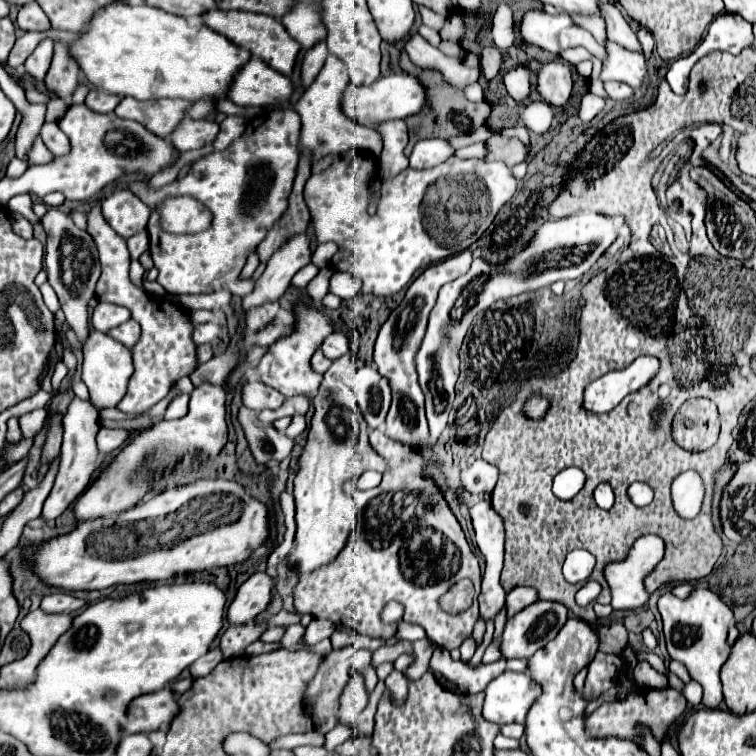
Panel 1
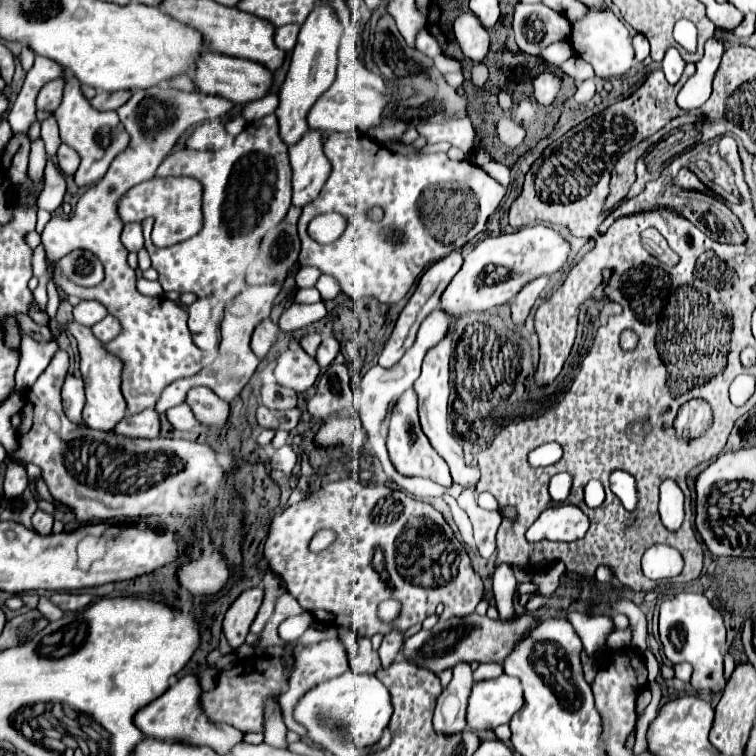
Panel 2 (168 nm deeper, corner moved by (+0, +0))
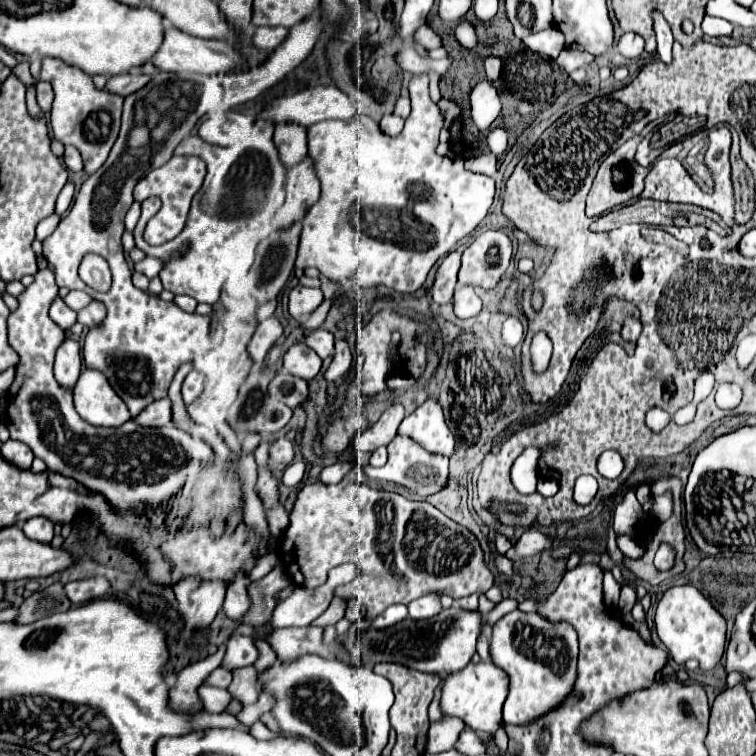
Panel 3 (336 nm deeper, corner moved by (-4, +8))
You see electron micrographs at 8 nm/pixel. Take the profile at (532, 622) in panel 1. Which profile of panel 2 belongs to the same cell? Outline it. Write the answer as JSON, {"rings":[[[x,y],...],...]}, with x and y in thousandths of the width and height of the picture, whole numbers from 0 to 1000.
{"rings":[[[630,810],[611,817],[598,815],[593,820],[582,820],[569,833],[556,833],[553,839],[537,844],[532,854],[532,870],[577,892],[601,884],[606,876],[664,876],[675,865],[677,852],[690,844],[690,836],[706,831],[709,825],[712,820],[701,815],[685,815],[677,823],[648,820],[646,815],[632,815]]]}

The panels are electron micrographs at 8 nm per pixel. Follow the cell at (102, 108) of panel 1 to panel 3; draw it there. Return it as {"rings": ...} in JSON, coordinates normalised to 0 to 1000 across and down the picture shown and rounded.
{"rings":[[[167,98],[167,101],[151,101],[140,108],[140,119],[148,124],[156,124],[161,130],[177,124],[185,119],[193,108],[198,108],[198,101],[193,98]]]}

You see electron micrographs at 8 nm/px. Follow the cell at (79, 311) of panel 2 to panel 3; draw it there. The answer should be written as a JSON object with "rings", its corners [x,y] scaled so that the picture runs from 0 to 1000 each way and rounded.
{"rings":[[[95,384],[87,394],[85,394],[85,399],[95,407],[95,410],[108,410],[108,407],[114,407],[114,402],[119,402],[122,399],[122,394],[114,389],[114,386],[108,386],[108,384]]]}

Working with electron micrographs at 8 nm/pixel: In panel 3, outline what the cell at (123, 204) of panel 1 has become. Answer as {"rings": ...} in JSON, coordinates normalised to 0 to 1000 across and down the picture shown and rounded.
{"rings":[[[228,206],[225,214],[220,214],[217,220],[196,228],[177,249],[177,265],[180,267],[190,267],[198,259],[209,259],[214,265],[214,275],[212,280],[204,286],[204,291],[196,294],[190,315],[196,317],[196,323],[217,323],[222,317],[228,317],[230,312],[235,312],[235,307],[243,304],[246,291],[249,291],[249,280],[251,280],[251,270],[254,270],[254,259],[259,259],[259,254],[267,249],[272,233],[272,217],[270,212],[262,212],[259,206]]]}

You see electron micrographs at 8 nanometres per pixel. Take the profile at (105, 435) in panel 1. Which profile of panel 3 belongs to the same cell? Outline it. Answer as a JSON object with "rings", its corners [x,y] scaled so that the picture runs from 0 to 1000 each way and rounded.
{"rings":[[[212,526],[204,529],[201,534],[196,534],[180,553],[175,553],[180,561],[185,563],[198,563],[198,566],[209,566],[209,563],[220,563],[228,550],[225,550],[225,529],[222,526]]]}

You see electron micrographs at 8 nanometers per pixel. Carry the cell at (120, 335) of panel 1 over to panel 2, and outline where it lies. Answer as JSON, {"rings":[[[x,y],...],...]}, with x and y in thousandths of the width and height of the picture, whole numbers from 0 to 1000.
{"rings":[[[143,415],[138,423],[132,423],[132,429],[122,431],[122,439],[132,452],[146,452],[146,450],[151,450],[151,444],[159,442],[159,429],[151,418]]]}

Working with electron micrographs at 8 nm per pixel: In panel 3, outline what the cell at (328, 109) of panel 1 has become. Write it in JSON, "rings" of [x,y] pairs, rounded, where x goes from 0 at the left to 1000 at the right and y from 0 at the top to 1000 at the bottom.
{"rings":[[[402,206],[399,214],[386,220],[378,233],[378,267],[365,280],[365,302],[378,302],[402,288],[407,275],[418,270],[423,259],[423,238],[415,222],[415,212]]]}

